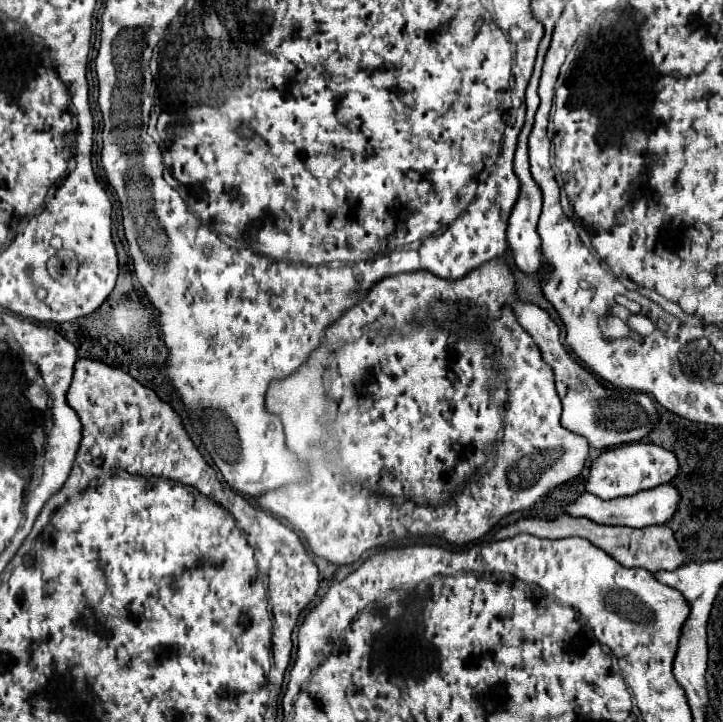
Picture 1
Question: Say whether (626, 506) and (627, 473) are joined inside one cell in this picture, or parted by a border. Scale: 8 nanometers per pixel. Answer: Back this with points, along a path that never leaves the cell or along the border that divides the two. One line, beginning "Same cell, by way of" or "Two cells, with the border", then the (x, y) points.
Two cells, with the border (586, 492), (592, 493), (601, 499), (609, 500), (636, 495), (647, 489), (670, 484)

